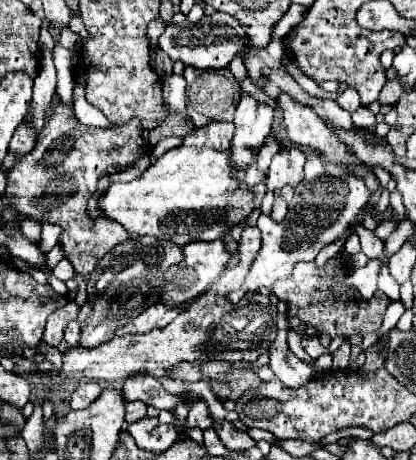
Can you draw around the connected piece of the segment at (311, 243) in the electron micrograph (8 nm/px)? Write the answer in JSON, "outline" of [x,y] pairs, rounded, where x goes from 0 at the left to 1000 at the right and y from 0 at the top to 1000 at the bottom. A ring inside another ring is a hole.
{"outline":[[[767,330],[748,335],[733,352],[733,387],[709,404],[709,426],[695,443],[695,478],[661,487],[661,478],[637,465],[618,478],[632,526],[584,617],[589,639],[623,639],[627,626],[651,626],[661,609],[690,604],[714,570],[752,570],[772,539],[829,509],[887,426],[892,417],[873,387],[858,387],[844,370],[815,357],[781,357]]]}

